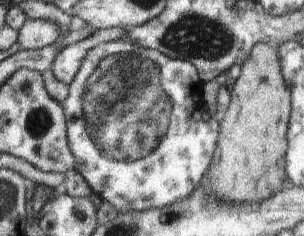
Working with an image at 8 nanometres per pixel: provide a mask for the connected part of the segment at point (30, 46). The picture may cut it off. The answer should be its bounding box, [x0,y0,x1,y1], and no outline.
[16,18,61,50]

